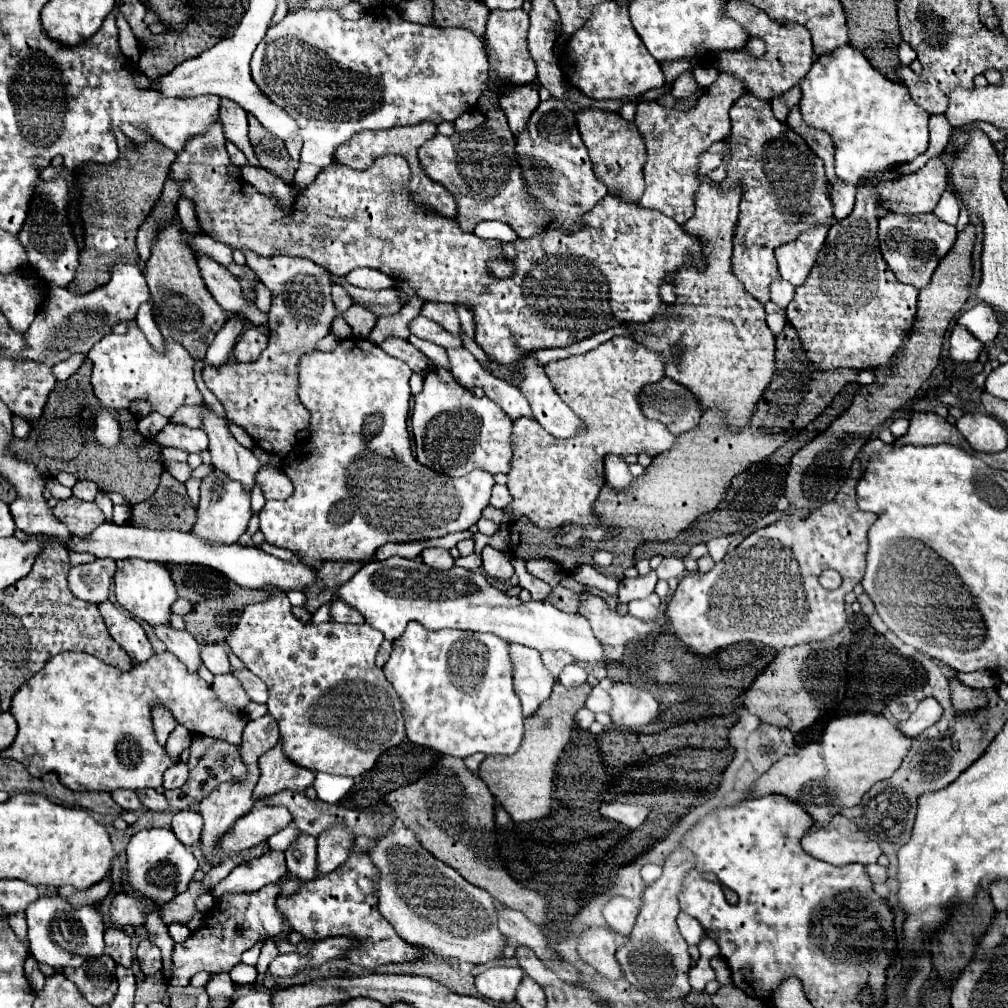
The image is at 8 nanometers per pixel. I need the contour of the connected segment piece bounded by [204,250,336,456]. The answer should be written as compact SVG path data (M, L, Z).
M244 250L244 256L246 264L272 292L272 308L268 312L270 342L256 362L228 362L220 368L206 366L204 382L222 402L226 418L244 428L256 446L276 456L286 456L296 444L296 432L308 428L310 412L300 406L296 396L298 364L304 354L318 352L316 344L330 332L332 318L336 316L330 298L332 282L322 266L306 258L262 258L250 250Z

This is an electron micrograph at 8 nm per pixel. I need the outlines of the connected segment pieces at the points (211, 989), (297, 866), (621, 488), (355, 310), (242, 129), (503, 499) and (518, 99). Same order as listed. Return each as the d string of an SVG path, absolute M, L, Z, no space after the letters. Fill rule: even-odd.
M218 974L216 978L210 978L210 982L206 984L206 994L214 1000L214 998L226 998L232 1000L234 996L234 982L230 980L228 974Z
M300 832L298 840L288 846L286 854L286 866L288 872L298 876L302 882L314 880L316 878L316 838L310 834Z
M608 454L604 458L604 476L606 476L606 482L618 490L618 492L626 492L632 488L634 484L634 476L630 474L630 468L628 468L628 462L622 458L622 456L616 456L616 454Z
M350 306L348 312L344 314L344 318L352 326L352 330L358 338L368 338L368 334L372 332L372 328L376 324L376 316L360 306Z
M222 98L220 104L220 122L224 126L224 136L226 140L230 140L232 144L236 144L248 158L250 164L260 166L260 162L256 160L254 148L248 140L248 122L246 122L246 110L240 108L236 102Z
M494 486L494 490L492 490L492 498L490 498L490 504L494 506L494 508L506 508L508 504L512 504L512 496L510 496L510 492L508 492L508 488L506 486Z
M536 84L520 86L520 88L508 88L504 96L500 96L500 106L508 118L508 126L514 136L524 132L530 114L538 106L538 88Z

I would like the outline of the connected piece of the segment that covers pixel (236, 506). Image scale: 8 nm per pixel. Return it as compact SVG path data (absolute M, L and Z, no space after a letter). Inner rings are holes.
M212 466L210 474L202 478L202 484L200 484L200 504L198 504L198 516L192 532L208 540L232 544L232 542L238 542L238 538L248 530L250 516L252 516L250 492L240 482L228 480L224 472Z

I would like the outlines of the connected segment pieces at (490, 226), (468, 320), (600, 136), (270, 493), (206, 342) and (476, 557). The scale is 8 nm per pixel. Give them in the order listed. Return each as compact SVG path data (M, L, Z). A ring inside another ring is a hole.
M484 220L480 224L476 224L474 234L484 238L484 240L500 240L500 242L514 242L518 236L516 232L504 224L504 222L496 222L496 220Z
M456 306L456 308L458 308L458 314L460 314L462 328L464 328L466 336L472 340L472 338L474 338L474 320L472 320L472 312L470 312L466 306Z
M596 108L576 110L578 130L588 148L596 178L608 188L608 194L624 198L626 202L640 200L644 192L642 166L646 162L646 148L634 122L624 120L618 112L604 112Z
M262 466L256 474L256 482L260 484L266 500L286 500L292 494L292 482L280 468Z
M166 224L160 236L154 240L144 276L152 294L154 316L162 336L166 340L180 342L190 354L196 354L196 358L204 358L206 346L210 346L216 332L226 324L228 316L208 292L194 254L182 242L178 224Z
M474 552L470 556L456 558L454 564L456 566L470 568L470 570L478 570L482 566L482 556Z

